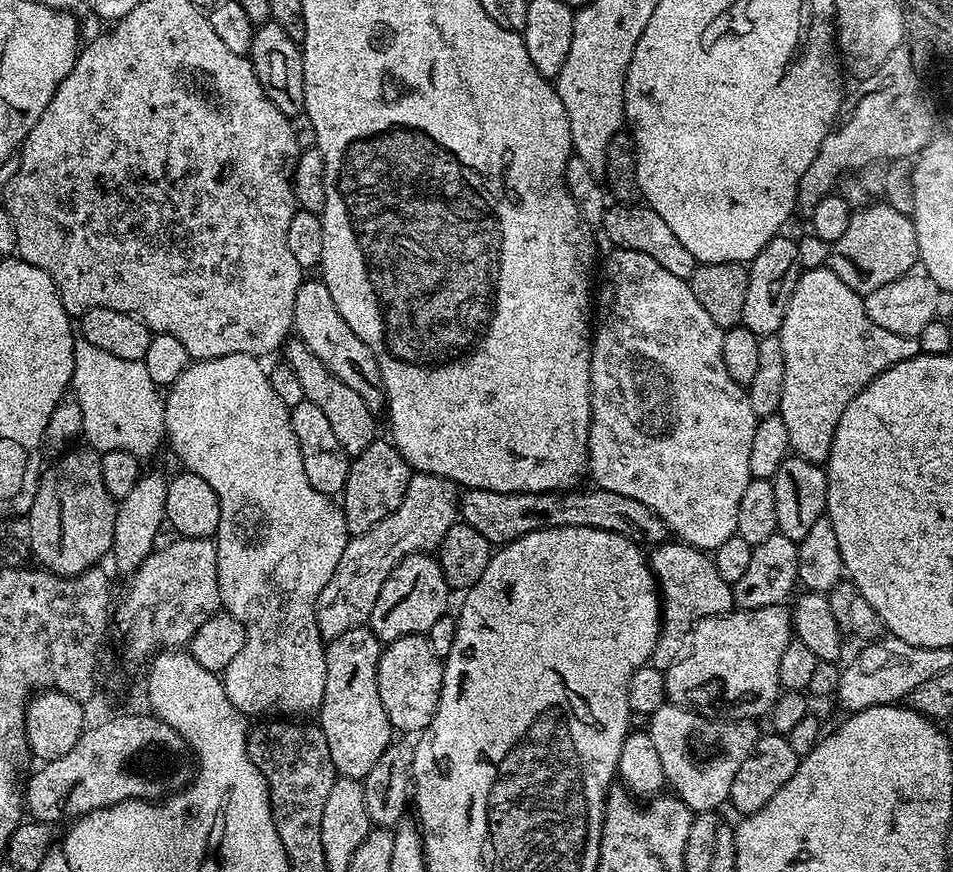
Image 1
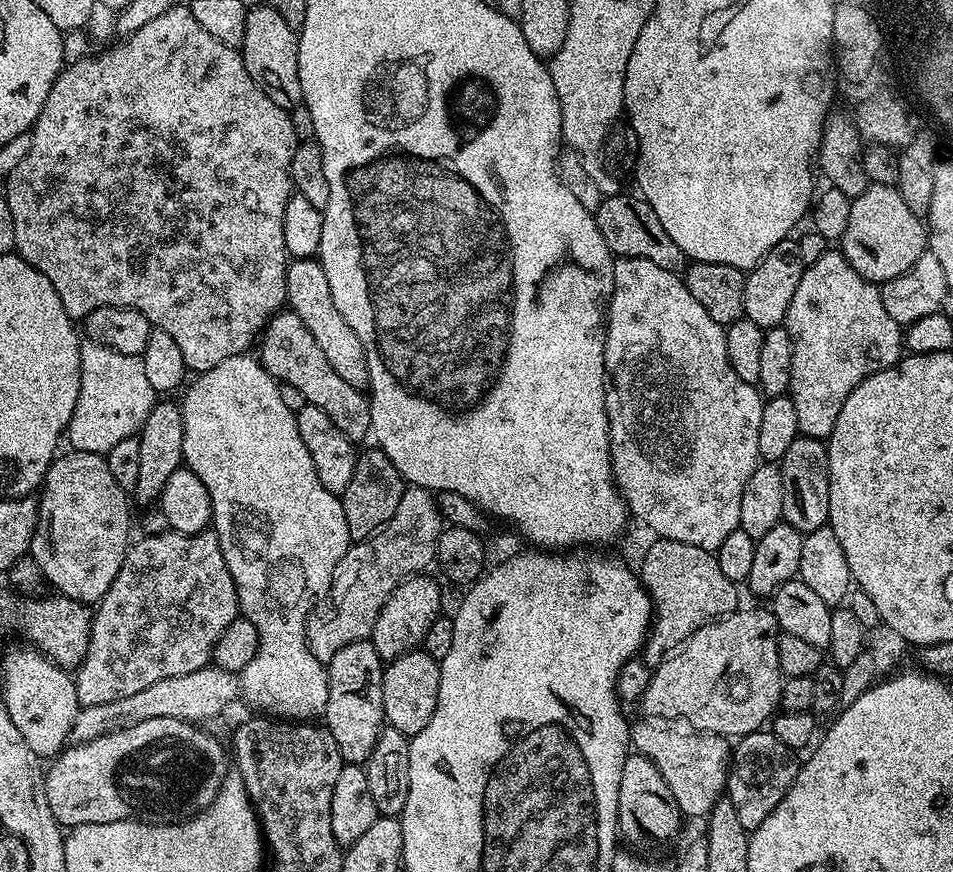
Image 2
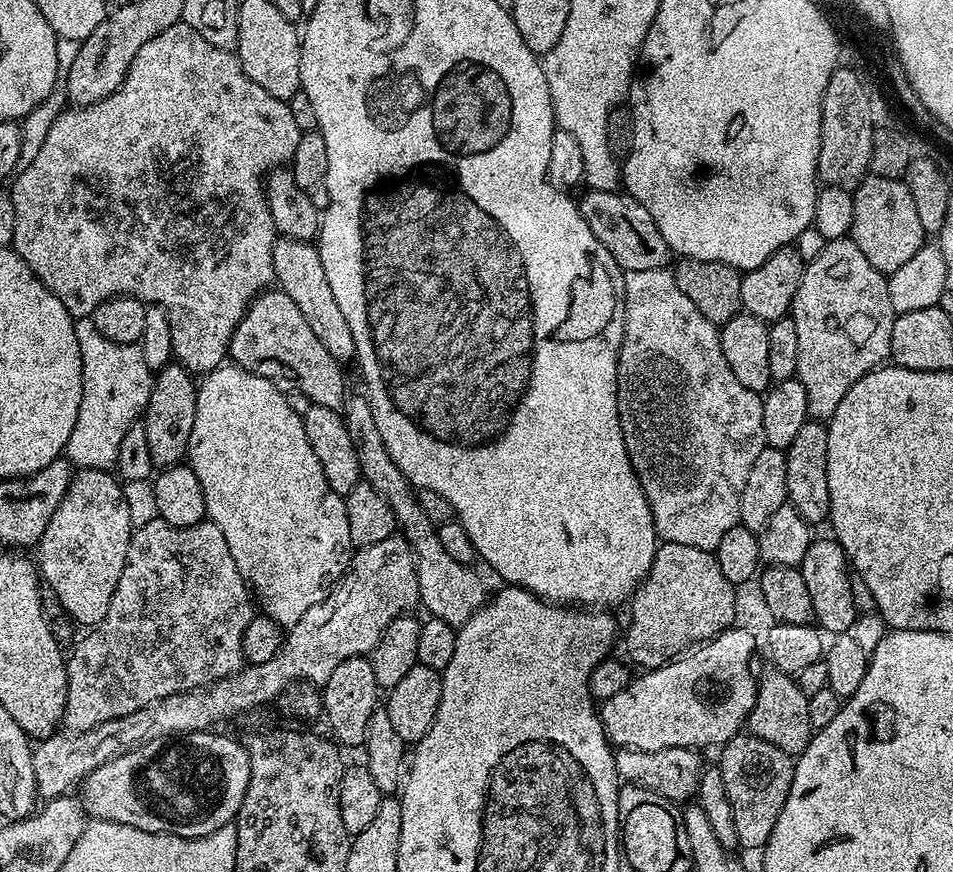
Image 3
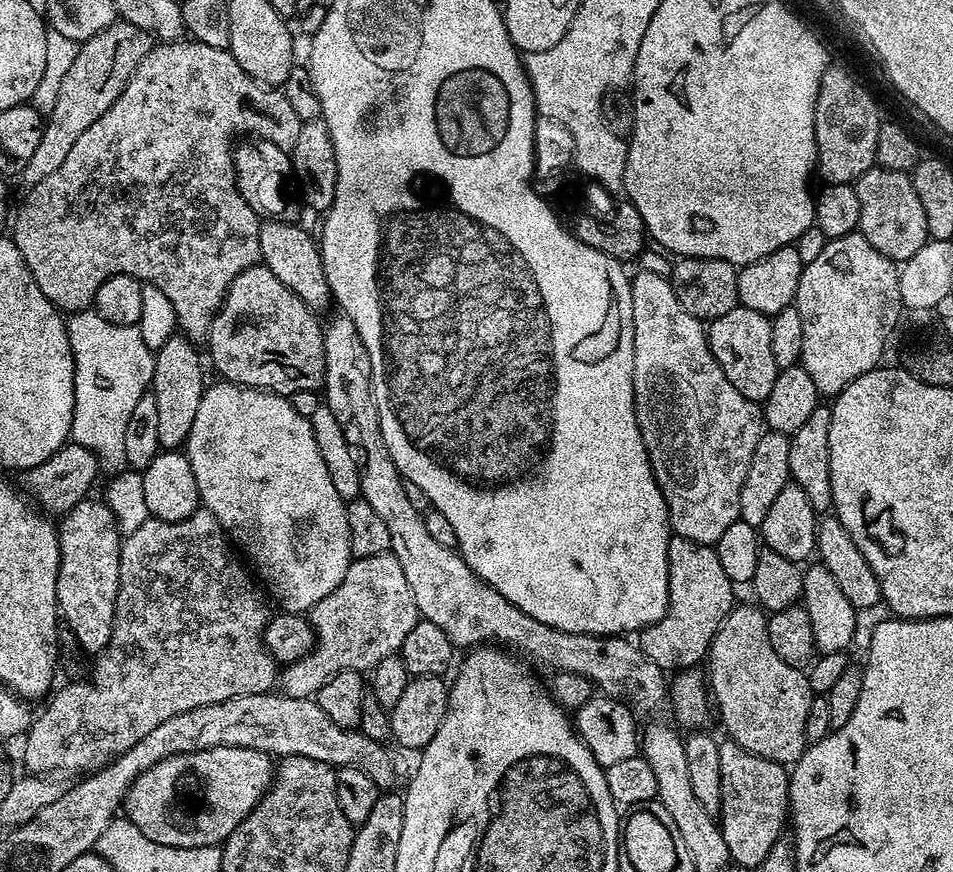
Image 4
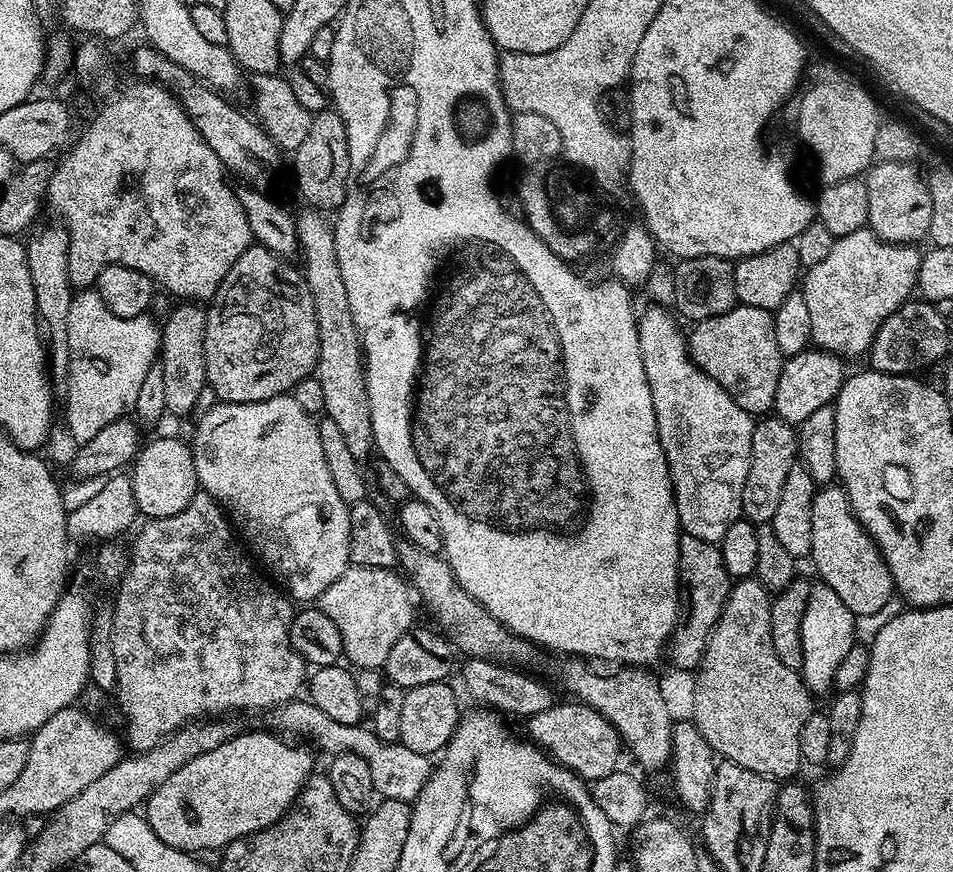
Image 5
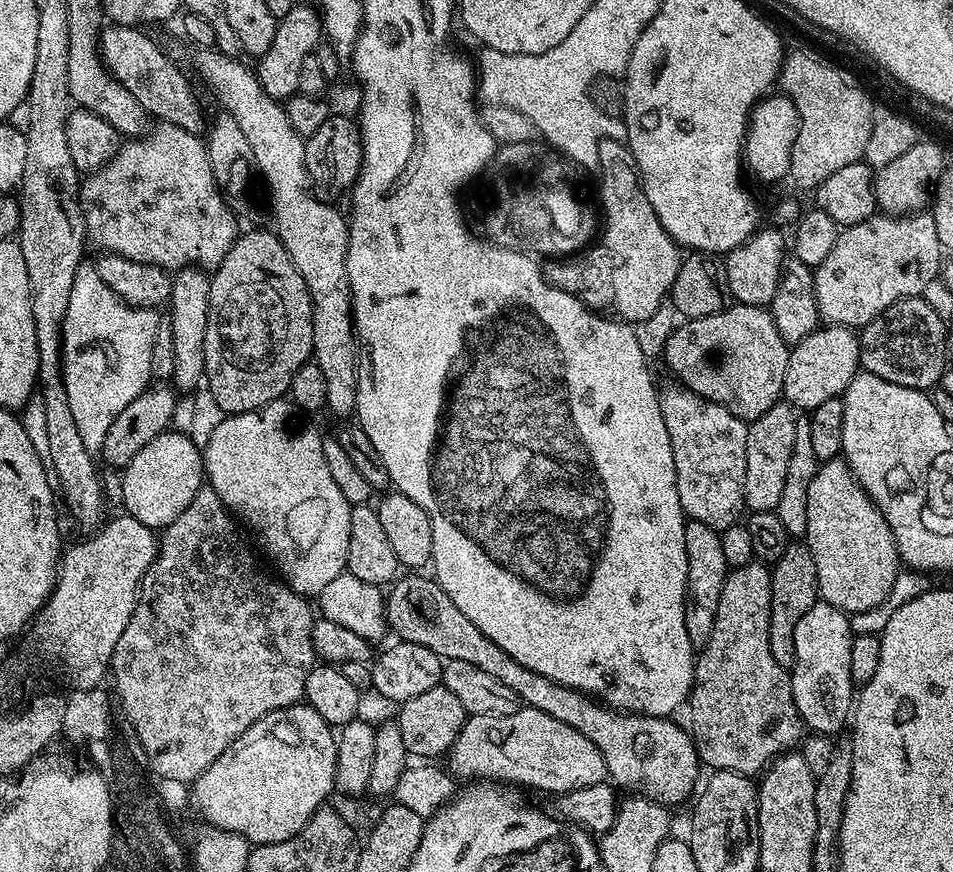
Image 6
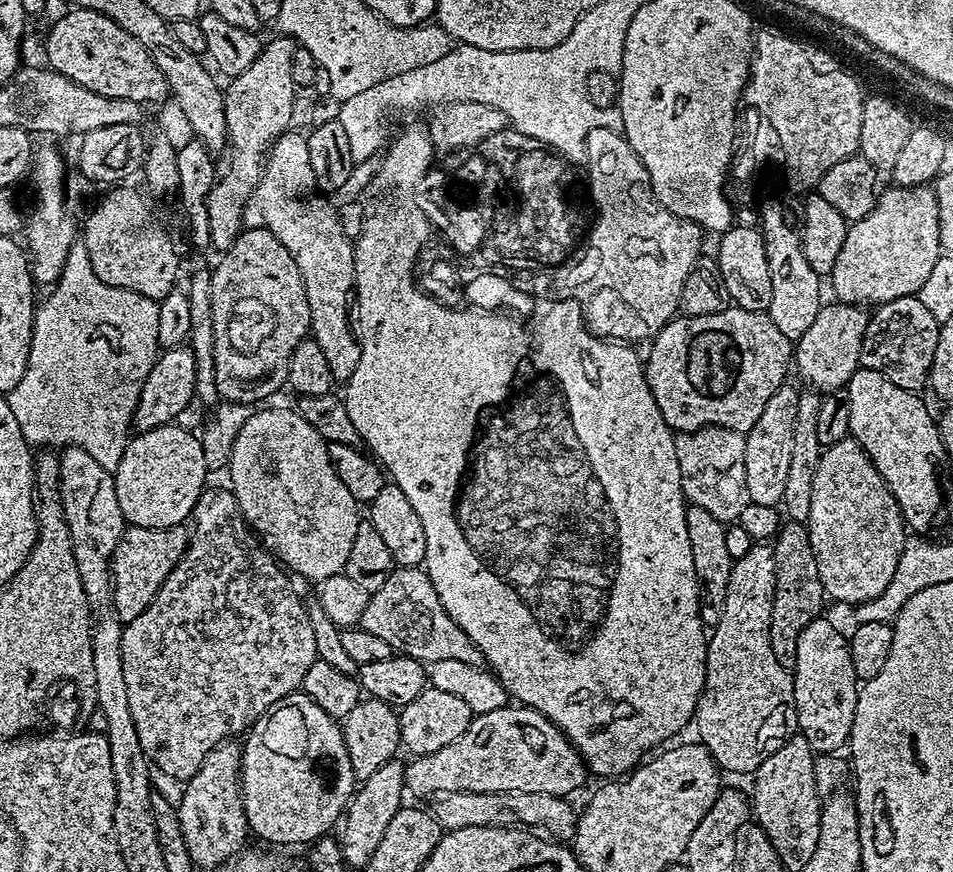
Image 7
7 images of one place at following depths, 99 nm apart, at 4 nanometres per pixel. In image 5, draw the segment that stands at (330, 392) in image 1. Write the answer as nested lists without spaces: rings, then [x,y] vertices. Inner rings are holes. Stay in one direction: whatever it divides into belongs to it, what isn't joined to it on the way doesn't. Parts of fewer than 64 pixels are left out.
[[[255,242],[251,243],[248,249],[242,254],[234,266],[222,279],[221,284],[217,288],[217,292],[212,296],[210,303],[207,305],[205,318],[205,378],[207,387],[212,389],[212,393],[216,396],[217,401],[226,404],[241,404],[242,402],[262,402],[269,400],[275,396],[283,396],[291,393],[292,387],[298,382],[302,382],[302,378],[313,375],[316,371],[316,363],[318,362],[318,354],[320,347],[318,346],[318,318],[314,314],[314,298],[308,289],[308,283],[304,281],[303,271],[299,267],[291,268],[289,261],[283,256],[276,256],[268,248],[262,247]]]

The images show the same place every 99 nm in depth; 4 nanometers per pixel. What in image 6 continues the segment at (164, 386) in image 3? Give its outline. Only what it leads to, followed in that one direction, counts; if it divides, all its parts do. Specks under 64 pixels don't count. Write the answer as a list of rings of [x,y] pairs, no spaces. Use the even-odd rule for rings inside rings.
[[[188,265],[173,275],[169,296],[170,317],[168,323],[174,337],[174,374],[171,383],[179,391],[195,391],[203,381],[205,370],[205,336],[209,321],[211,277],[196,265]],[[200,382],[200,385],[198,385]]]

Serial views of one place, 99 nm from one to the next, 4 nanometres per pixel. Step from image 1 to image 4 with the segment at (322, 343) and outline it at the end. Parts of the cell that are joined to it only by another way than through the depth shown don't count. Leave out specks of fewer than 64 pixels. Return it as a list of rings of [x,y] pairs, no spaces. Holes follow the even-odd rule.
[[[264,220],[260,225],[260,259],[263,267],[269,268],[302,302],[310,311],[323,314],[328,307],[333,307],[334,301],[330,282],[326,278],[324,263],[320,257],[320,245],[317,237],[312,236],[304,228],[299,228],[299,223],[287,220]]]

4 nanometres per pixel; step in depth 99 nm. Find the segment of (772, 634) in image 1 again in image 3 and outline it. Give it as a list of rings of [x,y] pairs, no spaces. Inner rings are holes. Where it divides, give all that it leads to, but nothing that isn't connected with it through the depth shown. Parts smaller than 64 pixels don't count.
[[[741,626],[727,628],[713,640],[677,656],[669,664],[660,668],[649,668],[635,677],[628,687],[599,705],[598,711],[604,732],[616,748],[637,748],[647,752],[657,752],[667,748],[691,748],[693,750],[715,749],[730,738],[741,735],[747,725],[748,716],[756,701],[758,687],[757,673],[752,673],[752,655],[758,652],[758,640]]]

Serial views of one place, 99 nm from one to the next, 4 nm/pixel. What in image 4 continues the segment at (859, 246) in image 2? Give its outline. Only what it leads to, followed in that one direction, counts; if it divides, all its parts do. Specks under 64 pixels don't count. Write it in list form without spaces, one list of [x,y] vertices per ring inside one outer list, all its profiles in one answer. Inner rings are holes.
[[[879,166],[866,170],[857,178],[855,185],[858,202],[862,205],[859,231],[886,258],[897,262],[909,260],[924,243],[930,239],[926,226],[926,210],[918,202],[918,194],[912,185],[912,177],[907,172],[895,172]]]

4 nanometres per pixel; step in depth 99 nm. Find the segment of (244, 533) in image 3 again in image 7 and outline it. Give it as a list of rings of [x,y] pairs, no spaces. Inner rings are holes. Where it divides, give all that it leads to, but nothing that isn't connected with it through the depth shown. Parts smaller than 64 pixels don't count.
[[[263,408],[249,417],[227,453],[227,483],[238,502],[240,514],[263,537],[268,551],[289,573],[297,572],[302,579],[313,582],[339,576],[346,566],[346,558],[350,558],[354,536],[362,523],[361,505],[354,494],[342,486],[342,478],[338,478],[328,453],[328,441],[318,434],[318,430],[314,430],[314,426],[310,426],[310,422],[306,422],[306,418],[300,416],[299,411]]]

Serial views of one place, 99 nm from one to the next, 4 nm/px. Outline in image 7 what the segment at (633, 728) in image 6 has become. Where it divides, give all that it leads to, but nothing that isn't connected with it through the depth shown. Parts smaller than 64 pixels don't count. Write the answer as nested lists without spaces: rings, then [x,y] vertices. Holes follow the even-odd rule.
[[[420,566],[393,567],[390,578],[386,578],[380,589],[369,595],[359,627],[390,642],[393,653],[414,658],[425,666],[448,659],[470,662],[470,666],[475,668],[483,668],[486,664],[484,653],[470,642],[466,630],[446,614],[446,606],[442,606],[438,590],[434,590],[427,571]]]

